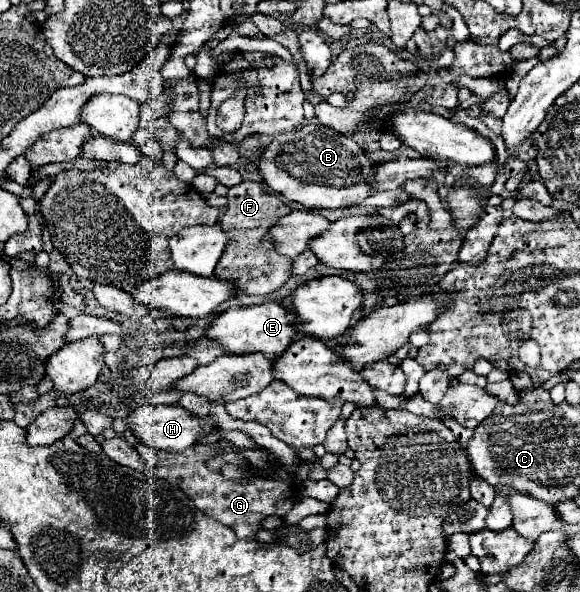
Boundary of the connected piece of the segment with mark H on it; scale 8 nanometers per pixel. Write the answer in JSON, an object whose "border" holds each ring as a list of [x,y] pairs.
{"border":[[[143,405],[143,407],[137,407],[129,413],[127,423],[137,439],[147,443],[149,447],[155,447],[161,451],[171,451],[171,453],[183,453],[185,449],[195,445],[199,435],[207,435],[215,427],[213,417],[205,417],[205,419],[195,417],[195,415],[187,413],[187,409],[181,409],[179,405],[171,405],[171,407],[169,405]]]}

